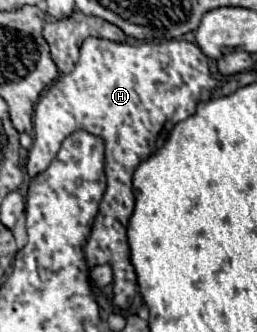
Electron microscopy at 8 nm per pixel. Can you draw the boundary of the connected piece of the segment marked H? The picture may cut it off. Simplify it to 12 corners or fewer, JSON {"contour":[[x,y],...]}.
{"contour":[[85,38],[41,94],[27,174],[85,130],[107,190],[87,268],[113,268],[113,308],[137,294],[133,172],[223,86],[187,40]]}

